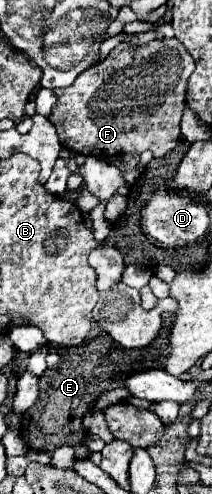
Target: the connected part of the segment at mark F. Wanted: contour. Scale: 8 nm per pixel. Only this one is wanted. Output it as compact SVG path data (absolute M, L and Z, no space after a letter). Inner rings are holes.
M177 38L153 40L147 46L119 44L111 54L77 76L77 80L67 88L55 88L57 104L49 114L49 120L57 128L59 140L65 148L83 154L111 160L121 154L141 154L151 150L155 158L167 156L177 148L181 138L181 114L185 108L187 80L193 74L193 58Z

